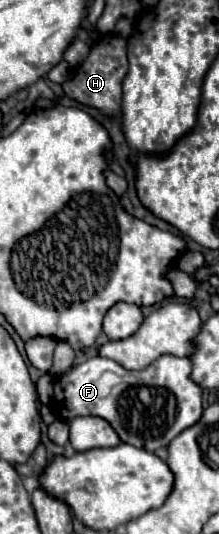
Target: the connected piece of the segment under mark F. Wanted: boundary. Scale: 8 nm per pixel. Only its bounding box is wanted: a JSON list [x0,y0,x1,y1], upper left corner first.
[52,355,202,451]

